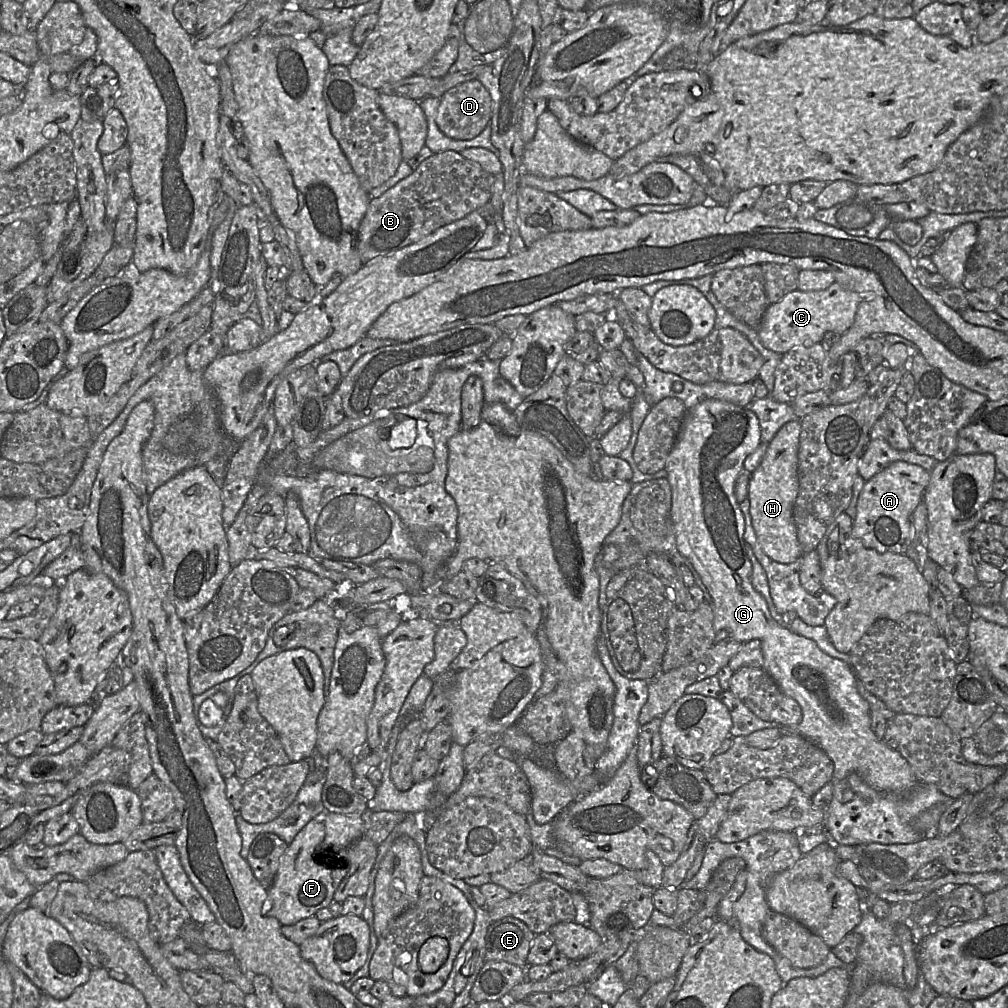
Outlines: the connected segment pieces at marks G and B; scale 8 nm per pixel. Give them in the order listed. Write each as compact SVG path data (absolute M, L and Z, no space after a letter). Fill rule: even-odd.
M706 399L688 409L665 463L672 491L671 521L677 548L693 565L712 598L715 630L727 633L740 643L760 640L763 654L762 668L784 694L800 705L801 722L795 729L782 729L783 733L795 733L817 744L833 763L834 780L841 780L851 773L857 773L869 786L880 792L894 796L906 795L915 787L918 780L899 751L890 748L872 731L870 705L858 692L853 667L827 655L813 640L792 632L789 625L779 624L772 617L765 598L752 585L752 564L744 540L745 519L735 495L735 485L738 476L744 470L744 460L761 443L760 437L758 418L747 407L718 399Z
M459 152L429 153L409 176L381 196L371 198L356 235L355 246L362 262L365 264L391 255L481 208L490 201L495 178L495 175L485 171L478 163L464 158Z

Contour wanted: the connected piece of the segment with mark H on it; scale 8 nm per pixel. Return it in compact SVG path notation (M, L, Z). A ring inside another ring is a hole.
M800 420L785 423L768 442L760 465L751 473L748 497L750 515L757 539L764 553L772 560L788 564L803 555L793 519L793 505L798 494L798 447Z

